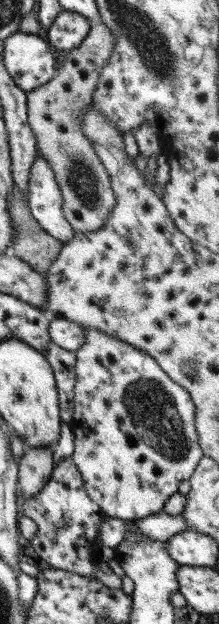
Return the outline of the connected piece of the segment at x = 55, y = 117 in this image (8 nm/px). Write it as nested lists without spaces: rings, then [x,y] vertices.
[[[99,22],[89,27],[86,37],[72,49],[57,53],[55,74],[45,83],[25,92],[27,121],[39,155],[53,171],[61,193],[61,211],[74,232],[98,232],[115,204],[106,169],[90,140],[83,134],[80,115],[91,103],[98,72],[106,65],[114,45],[108,27]]]

